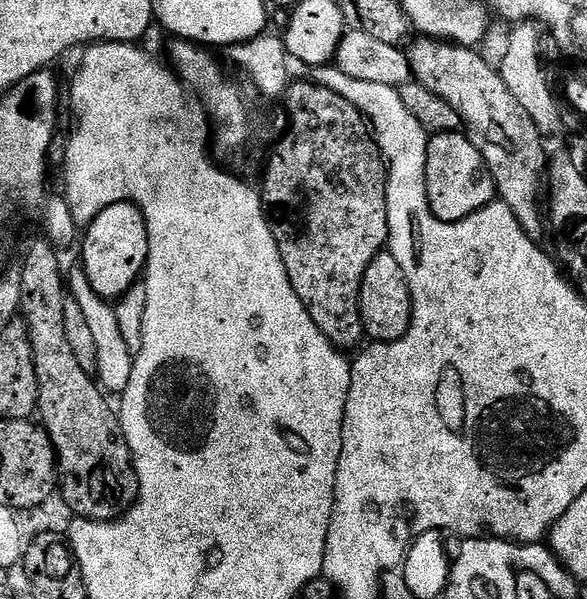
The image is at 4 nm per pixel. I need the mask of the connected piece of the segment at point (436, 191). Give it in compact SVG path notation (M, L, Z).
M460 131L440 133L436 141L429 143L429 151L436 153L440 145L445 145L448 153L442 154L441 157L430 158L425 163L424 169L422 165L422 175L426 180L426 205L432 209L434 215L440 221L455 223L480 212L480 203L493 204L498 197L496 184L478 148L474 147Z

